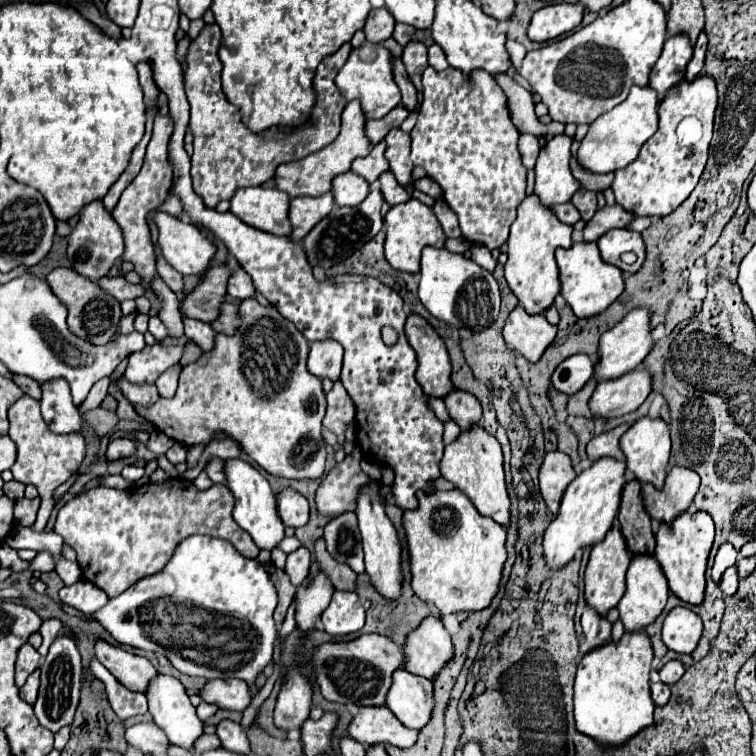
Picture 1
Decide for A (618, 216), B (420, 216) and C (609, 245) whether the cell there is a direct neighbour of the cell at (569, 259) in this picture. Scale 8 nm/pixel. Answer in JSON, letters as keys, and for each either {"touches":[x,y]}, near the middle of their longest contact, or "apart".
{"A":{"touches":[589,242]},"B":"apart","C":{"touches":[608,262]}}

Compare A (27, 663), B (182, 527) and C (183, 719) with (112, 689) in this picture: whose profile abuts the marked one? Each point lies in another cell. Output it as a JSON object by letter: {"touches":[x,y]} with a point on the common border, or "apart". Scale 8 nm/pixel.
{"A":"apart","B":"apart","C":{"touches":[147,702]}}

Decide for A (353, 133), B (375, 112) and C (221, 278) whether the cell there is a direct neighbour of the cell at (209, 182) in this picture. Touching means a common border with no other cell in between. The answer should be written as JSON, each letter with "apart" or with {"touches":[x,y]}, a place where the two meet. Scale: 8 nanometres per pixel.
{"A":{"touches":[316,150]},"B":{"touches":[337,73]},"C":"apart"}

